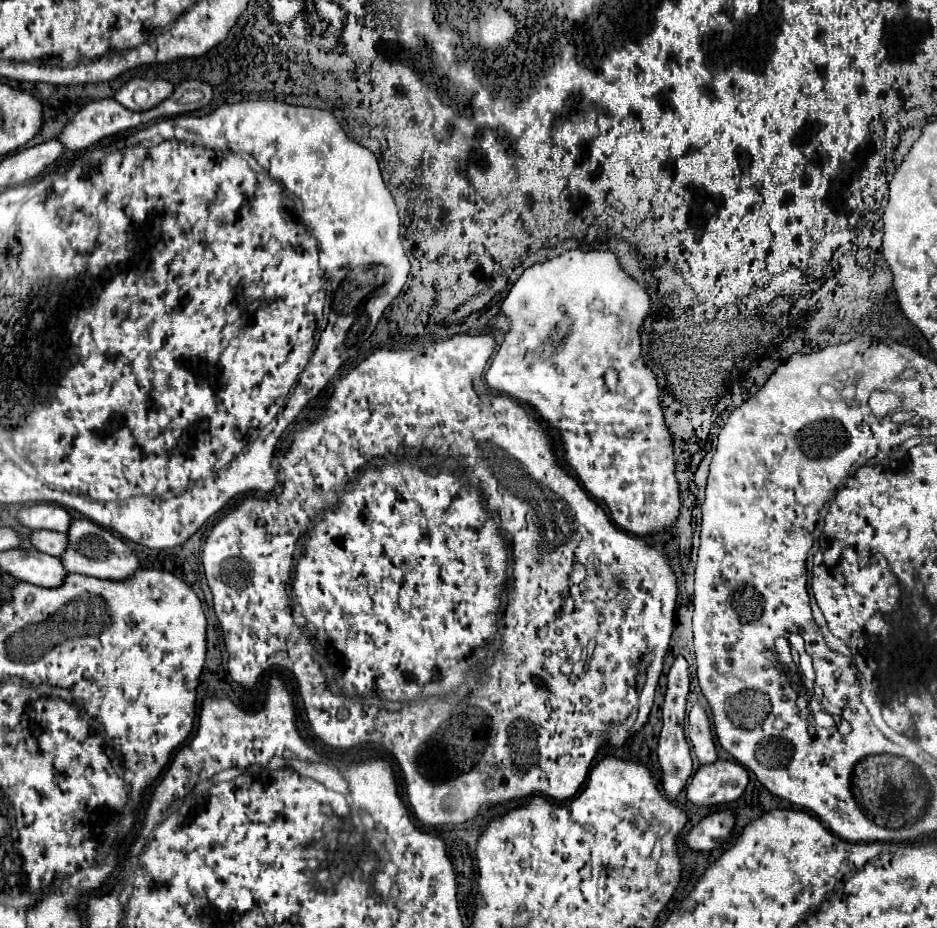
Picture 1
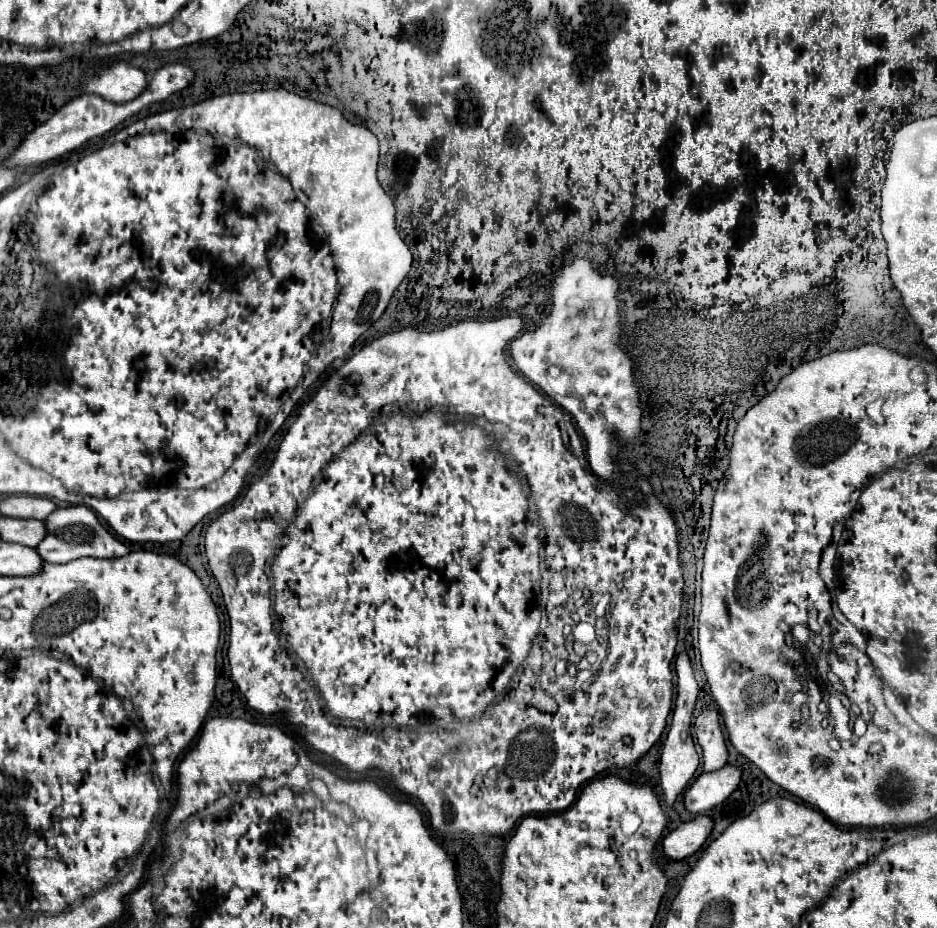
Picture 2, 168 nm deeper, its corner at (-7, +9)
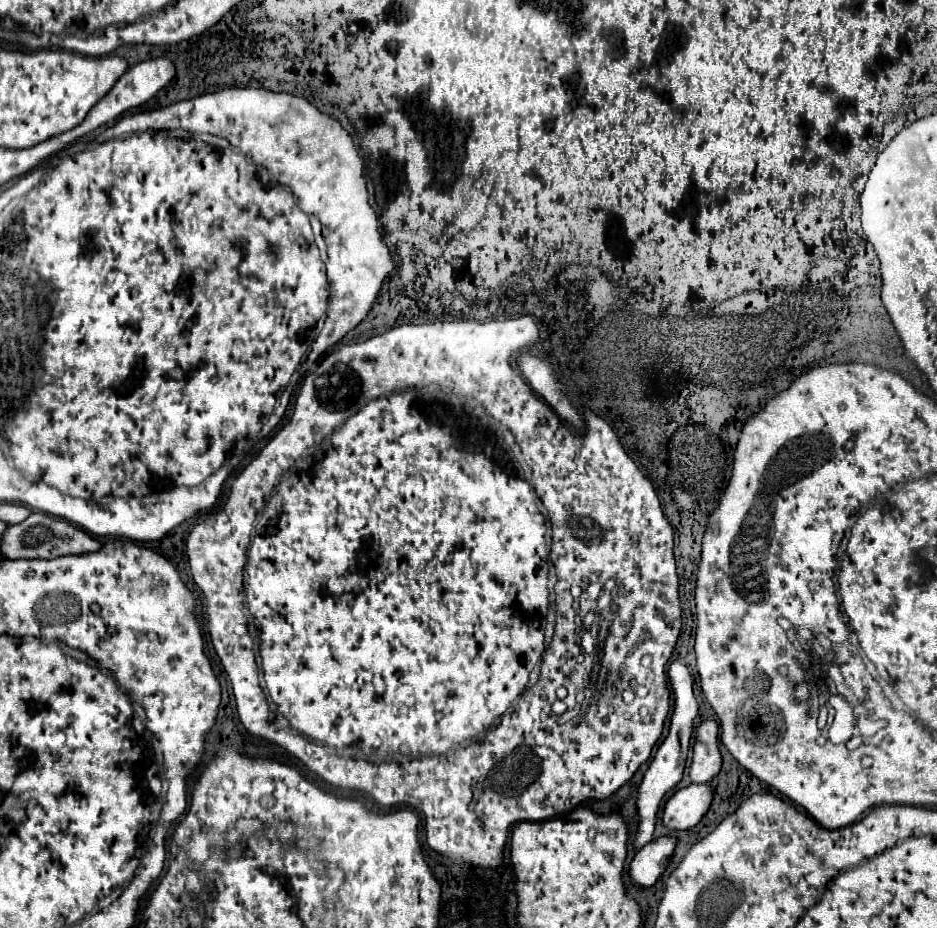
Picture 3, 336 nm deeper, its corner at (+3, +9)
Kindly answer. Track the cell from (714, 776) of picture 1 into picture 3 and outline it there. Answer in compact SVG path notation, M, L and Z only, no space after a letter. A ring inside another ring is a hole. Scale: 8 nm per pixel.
M691 784L677 790L663 808L663 826L669 830L689 830L701 822L711 804L709 784Z

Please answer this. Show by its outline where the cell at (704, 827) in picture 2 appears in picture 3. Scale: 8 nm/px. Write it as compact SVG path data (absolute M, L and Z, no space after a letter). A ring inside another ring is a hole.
M663 836L655 842L649 842L643 850L635 854L629 864L629 878L637 888L647 890L657 882L657 878L667 868L667 862L675 850L675 842L677 840L671 836Z

